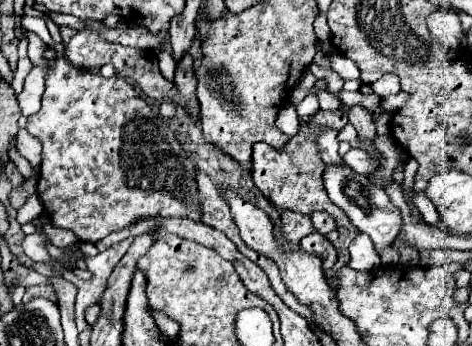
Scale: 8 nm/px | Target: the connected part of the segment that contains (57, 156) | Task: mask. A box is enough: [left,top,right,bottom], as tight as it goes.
[16,29,200,243]

